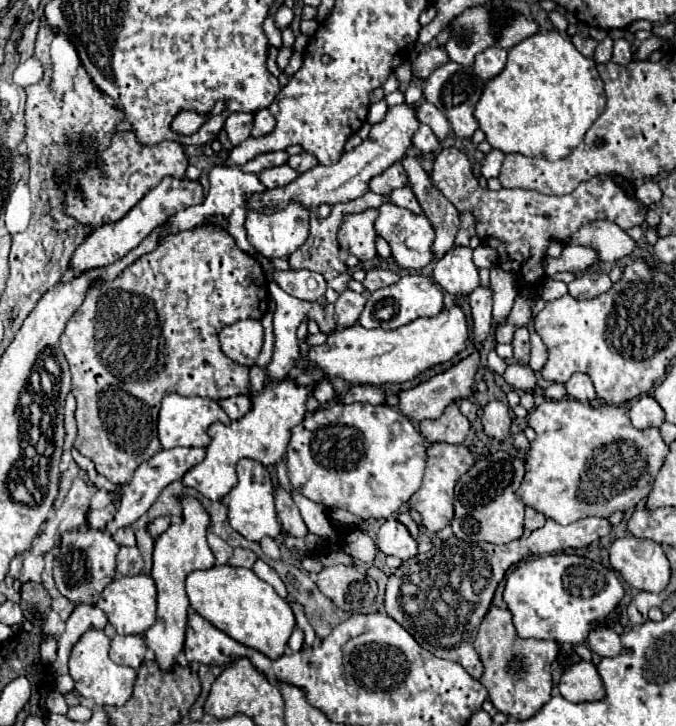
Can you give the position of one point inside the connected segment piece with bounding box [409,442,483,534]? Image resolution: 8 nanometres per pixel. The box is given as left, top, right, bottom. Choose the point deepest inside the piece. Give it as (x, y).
(445, 463)

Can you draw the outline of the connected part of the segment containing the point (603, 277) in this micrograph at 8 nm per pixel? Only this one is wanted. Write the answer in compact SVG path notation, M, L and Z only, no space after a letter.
M587 270L585 274L575 274L575 280L569 282L569 292L575 298L593 298L611 288L611 280L605 272Z

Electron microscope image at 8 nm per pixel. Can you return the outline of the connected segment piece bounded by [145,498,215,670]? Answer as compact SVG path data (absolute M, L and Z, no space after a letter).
M187 498L183 502L183 522L169 526L169 530L155 540L151 578L157 584L157 622L145 632L145 644L155 652L155 662L161 666L161 670L169 670L169 666L177 666L177 656L183 652L187 610L189 610L185 578L195 570L215 566L215 556L205 538L207 526L209 526L209 516L201 508L199 500Z

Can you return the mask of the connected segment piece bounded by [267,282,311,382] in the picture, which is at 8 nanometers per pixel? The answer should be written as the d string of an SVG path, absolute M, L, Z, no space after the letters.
M273 282L269 284L269 296L275 302L273 312L275 348L271 362L267 364L267 376L271 382L277 382L277 378L289 378L291 370L297 366L301 358L297 326L305 320L307 312L311 310L311 304L285 294Z

